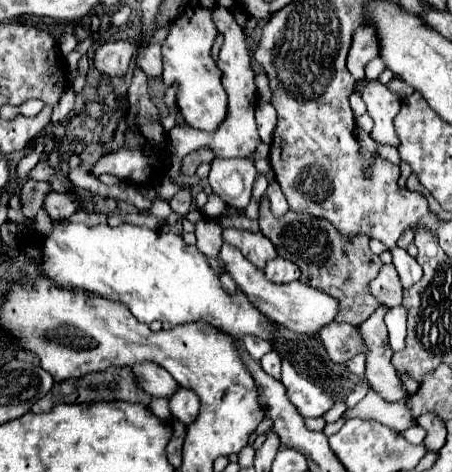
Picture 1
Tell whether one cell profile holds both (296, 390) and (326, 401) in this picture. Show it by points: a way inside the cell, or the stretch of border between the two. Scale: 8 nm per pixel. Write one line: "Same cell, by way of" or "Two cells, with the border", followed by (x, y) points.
Same cell, by way of (309, 390)

